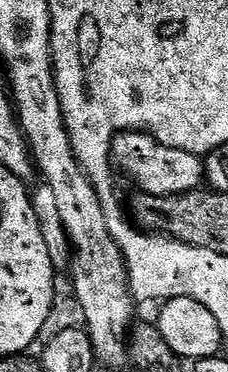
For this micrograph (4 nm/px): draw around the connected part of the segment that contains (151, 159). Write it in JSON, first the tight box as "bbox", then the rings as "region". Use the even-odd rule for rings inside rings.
{"bbox":[110,130,204,196],"region":[[[124,130],[114,136],[110,146],[113,165],[138,182],[137,189],[144,194],[170,196],[199,189],[204,182],[204,162],[193,150],[168,148],[141,130]]]}

